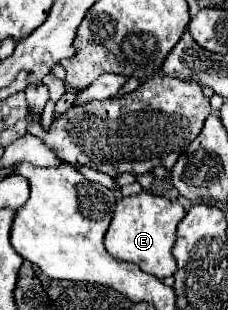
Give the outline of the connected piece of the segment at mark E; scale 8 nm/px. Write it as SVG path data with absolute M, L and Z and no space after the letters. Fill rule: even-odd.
M150 191L122 197L114 207L112 223L104 237L106 251L120 261L138 265L142 271L158 279L170 277L176 271L176 261L172 255L172 247L176 241L176 227L184 215L186 211L178 201L170 201Z

